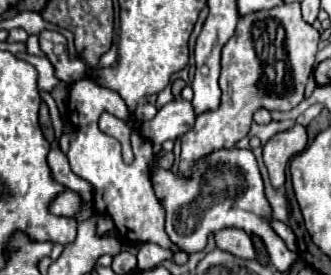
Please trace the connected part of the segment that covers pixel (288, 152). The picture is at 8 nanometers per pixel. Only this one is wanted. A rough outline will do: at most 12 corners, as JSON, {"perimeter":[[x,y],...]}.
{"perimeter":[[303,125],[273,135],[263,161],[273,187],[285,183],[289,159],[307,145]]}

